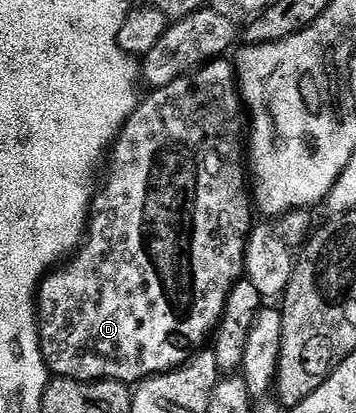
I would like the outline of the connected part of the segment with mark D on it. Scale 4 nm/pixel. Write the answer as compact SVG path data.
M224 57L213 59L211 63L197 67L170 81L170 85L157 87L148 94L152 95L143 96L135 113L124 124L107 160L108 176L104 183L102 179L102 186L92 200L90 222L86 227L87 238L71 256L70 262L45 275L38 288L43 306L45 303L52 307L52 316L49 317L48 324L45 322L42 327L44 357L48 361L49 372L62 379L77 379L87 383L95 383L98 379L116 379L119 383L135 385L151 375L165 375L167 371L184 366L195 352L207 344L204 342L207 341L208 334L221 326L226 308L234 295L232 286L245 274L244 254L254 226L254 203L250 198L250 183L246 178L246 143L245 140L244 143L240 140L246 135L246 108L240 98L235 66Z

